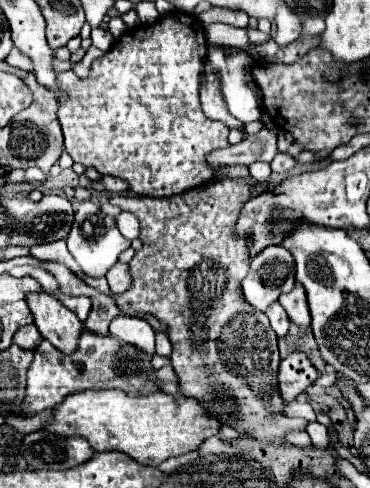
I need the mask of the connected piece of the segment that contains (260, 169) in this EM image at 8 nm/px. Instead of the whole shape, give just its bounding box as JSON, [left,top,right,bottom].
[249,162,273,192]

